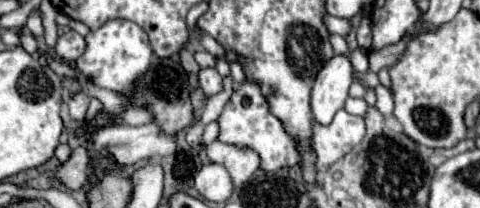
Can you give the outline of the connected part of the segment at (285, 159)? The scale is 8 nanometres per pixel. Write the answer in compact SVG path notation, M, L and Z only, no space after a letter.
M244 82L224 106L220 118L220 136L218 140L234 144L238 148L252 148L260 154L262 170L280 170L284 166L296 166L300 162L300 154L296 150L296 142L284 132L282 122L268 112L268 102L260 94L258 84Z

